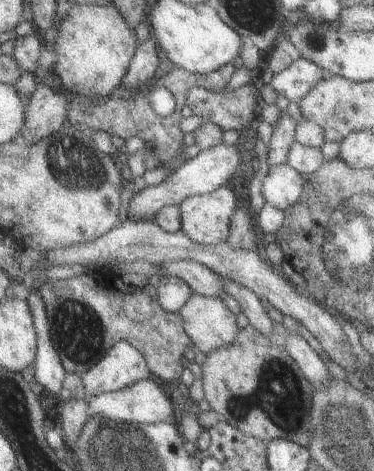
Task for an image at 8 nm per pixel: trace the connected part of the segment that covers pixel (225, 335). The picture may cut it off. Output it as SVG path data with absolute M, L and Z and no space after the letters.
M191 293L178 313L191 347L203 354L227 346L238 331L235 316L215 297Z

